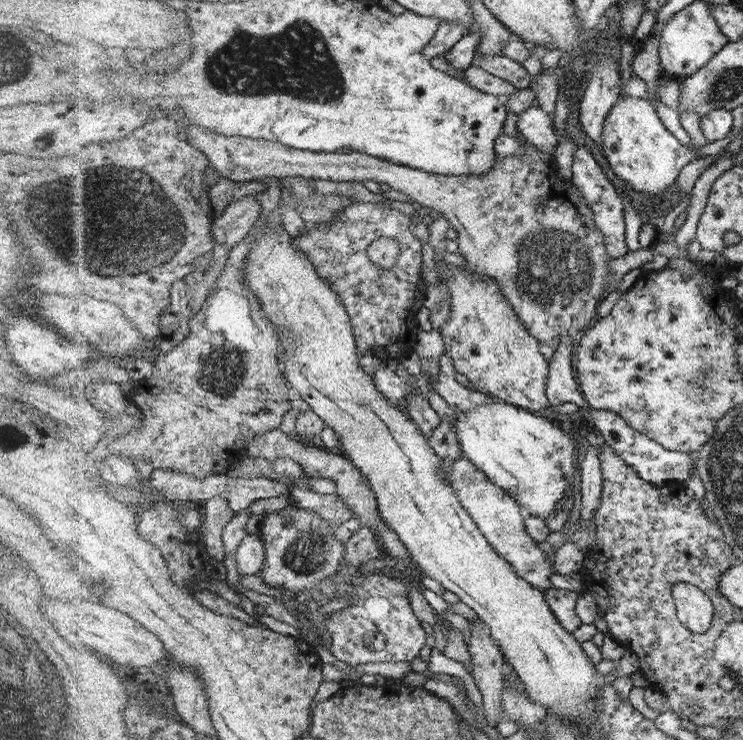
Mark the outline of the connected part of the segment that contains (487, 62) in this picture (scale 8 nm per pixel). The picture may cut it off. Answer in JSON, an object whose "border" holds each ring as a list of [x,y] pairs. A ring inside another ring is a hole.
{"border":[[[479,54],[474,56],[472,65],[482,67],[486,72],[490,72],[506,82],[510,82],[517,89],[527,88],[530,84],[530,74],[521,63],[506,58],[501,54]]]}

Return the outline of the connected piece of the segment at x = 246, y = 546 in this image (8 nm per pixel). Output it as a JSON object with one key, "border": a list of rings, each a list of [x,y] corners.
{"border":[[[260,531],[250,533],[238,546],[236,552],[237,571],[241,575],[258,575],[265,567],[267,556],[268,549]]]}

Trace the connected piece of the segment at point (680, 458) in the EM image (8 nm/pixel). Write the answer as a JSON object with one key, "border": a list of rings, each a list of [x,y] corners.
{"border":[[[581,405],[589,412],[590,419],[595,422],[596,427],[603,434],[605,447],[614,448],[618,456],[637,469],[642,477],[651,483],[664,483],[671,481],[684,482],[690,474],[696,470],[697,462],[688,456],[688,453],[670,451],[664,449],[654,440],[650,440],[646,435],[634,430],[619,414],[611,410],[600,410],[592,408],[588,410],[587,405]]]}

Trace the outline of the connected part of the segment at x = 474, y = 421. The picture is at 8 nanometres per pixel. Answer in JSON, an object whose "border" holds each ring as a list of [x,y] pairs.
{"border":[[[487,402],[486,404],[479,404],[475,406],[473,410],[469,410],[469,412],[456,412],[456,434],[458,437],[458,442],[460,443],[460,449],[463,453],[462,457],[466,460],[472,461],[482,472],[486,473],[486,476],[489,477],[491,481],[497,483],[503,489],[505,489],[511,497],[518,504],[524,506],[524,508],[528,508],[528,512],[532,516],[538,516],[544,521],[556,510],[556,504],[560,502],[560,500],[564,500],[564,498],[570,498],[570,496],[566,496],[572,488],[570,488],[570,484],[574,482],[574,474],[576,474],[576,458],[578,457],[578,442],[576,442],[576,438],[572,436],[572,434],[568,434],[568,432],[563,429],[554,427],[550,421],[548,421],[544,415],[535,414],[531,411],[526,411],[525,409],[520,409],[517,406],[511,405],[510,403],[498,403],[498,402]]]}

